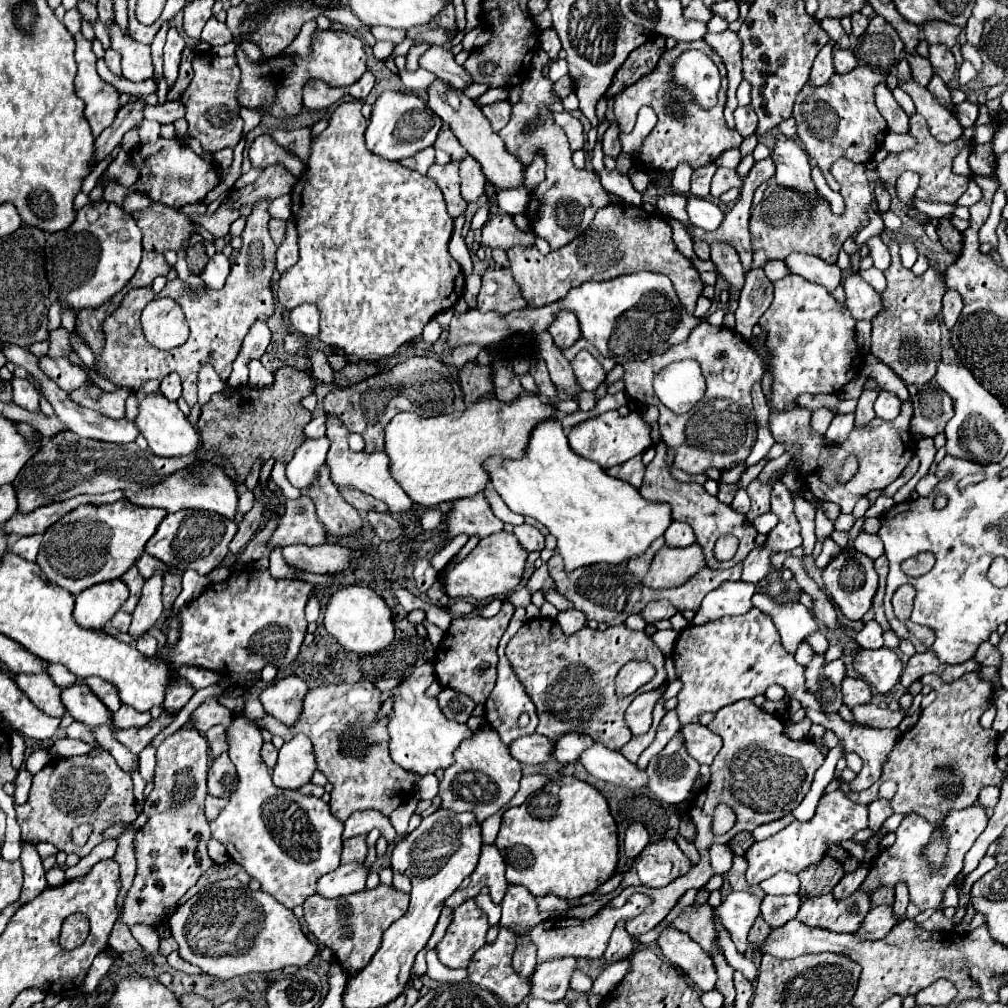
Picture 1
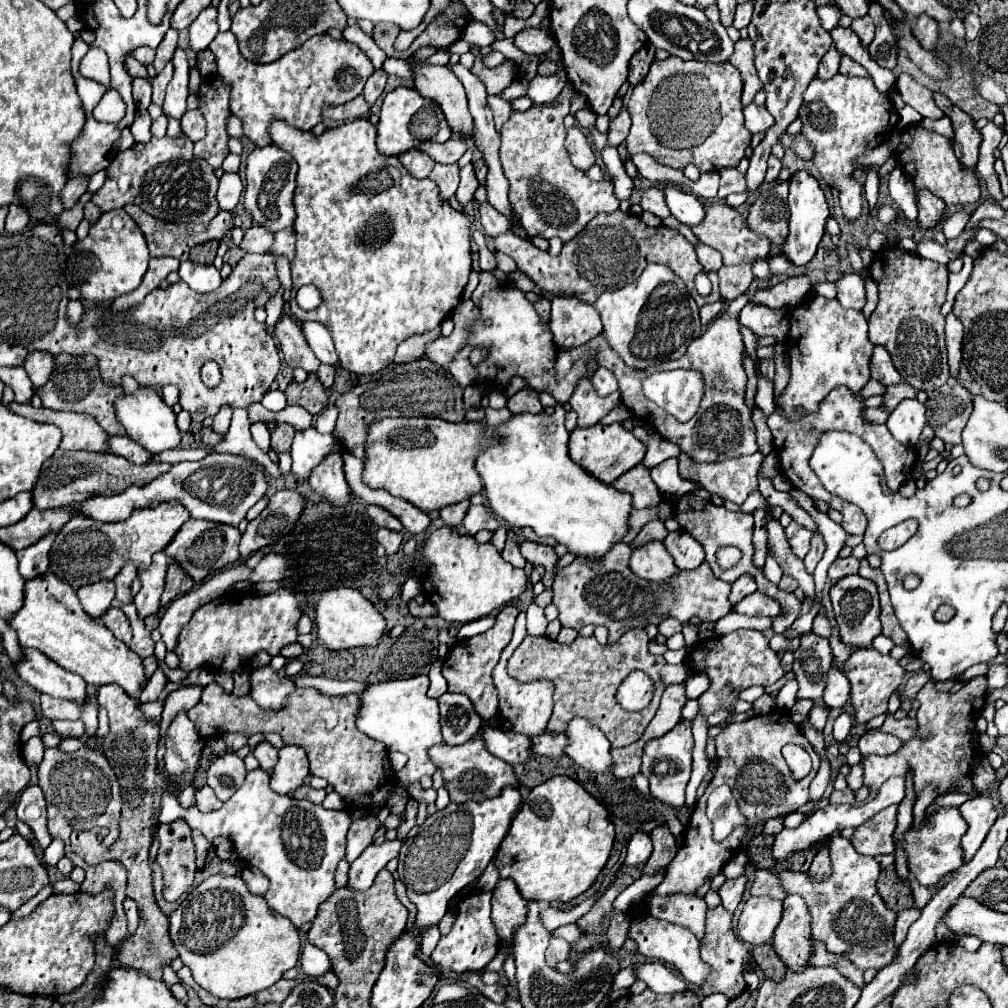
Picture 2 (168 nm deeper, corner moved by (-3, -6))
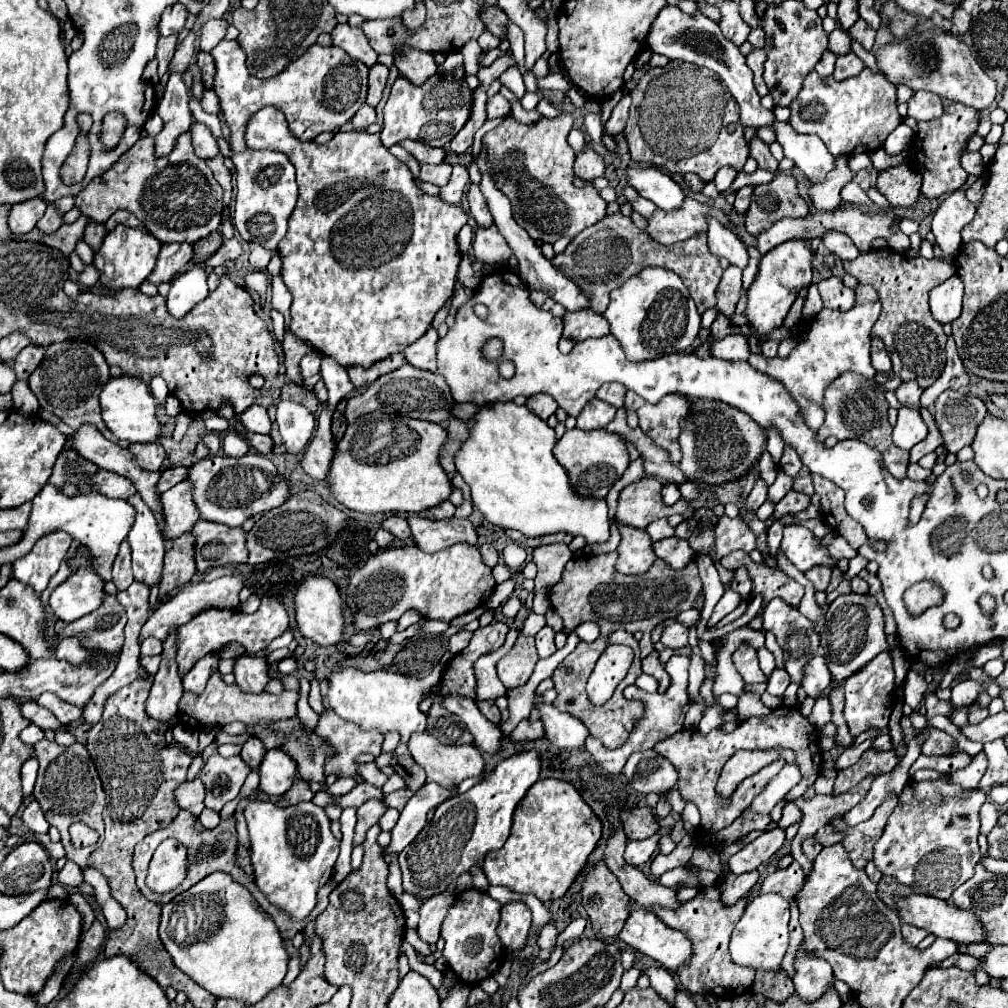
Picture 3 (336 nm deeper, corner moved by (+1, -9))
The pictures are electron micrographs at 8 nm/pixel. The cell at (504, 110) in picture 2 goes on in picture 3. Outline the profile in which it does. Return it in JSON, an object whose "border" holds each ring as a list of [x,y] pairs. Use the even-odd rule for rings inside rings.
{"border":[[[491,96],[487,100],[487,118],[489,120],[495,120],[495,118],[503,118],[511,112],[511,104],[503,98],[503,96]]]}

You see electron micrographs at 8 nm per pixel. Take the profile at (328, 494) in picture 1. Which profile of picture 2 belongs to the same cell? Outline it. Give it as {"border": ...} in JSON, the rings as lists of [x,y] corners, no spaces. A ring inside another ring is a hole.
{"border":[[[331,451],[317,467],[313,467],[309,475],[309,485],[331,505],[347,505],[351,501],[351,495],[345,481],[341,453]]]}

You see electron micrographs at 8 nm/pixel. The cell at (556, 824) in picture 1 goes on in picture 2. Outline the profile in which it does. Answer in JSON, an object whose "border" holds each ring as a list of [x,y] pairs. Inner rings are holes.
{"border":[[[559,775],[527,793],[521,811],[503,839],[495,867],[501,879],[513,879],[527,901],[567,903],[585,893],[605,867],[615,839],[607,809],[577,781]]]}

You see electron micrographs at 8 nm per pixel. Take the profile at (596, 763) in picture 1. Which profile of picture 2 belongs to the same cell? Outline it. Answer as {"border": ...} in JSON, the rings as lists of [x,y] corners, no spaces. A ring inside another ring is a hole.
{"border":[[[575,717],[569,721],[565,731],[569,743],[565,747],[565,753],[583,769],[587,771],[607,771],[611,769],[611,755],[609,755],[609,739],[591,725],[583,717]]]}

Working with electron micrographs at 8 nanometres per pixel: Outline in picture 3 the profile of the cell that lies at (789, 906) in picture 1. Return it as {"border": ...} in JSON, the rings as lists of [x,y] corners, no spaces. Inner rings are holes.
{"border":[[[799,946],[795,954],[793,984],[803,1000],[817,1000],[825,992],[825,988],[833,984],[833,970],[827,960],[815,958],[813,954],[807,954],[803,946]]]}

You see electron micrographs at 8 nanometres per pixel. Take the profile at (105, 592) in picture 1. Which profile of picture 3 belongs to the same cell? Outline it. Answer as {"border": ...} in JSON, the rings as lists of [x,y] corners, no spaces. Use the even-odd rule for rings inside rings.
{"border":[[[79,568],[49,598],[49,608],[65,624],[97,610],[103,602],[105,582],[91,568]]]}

